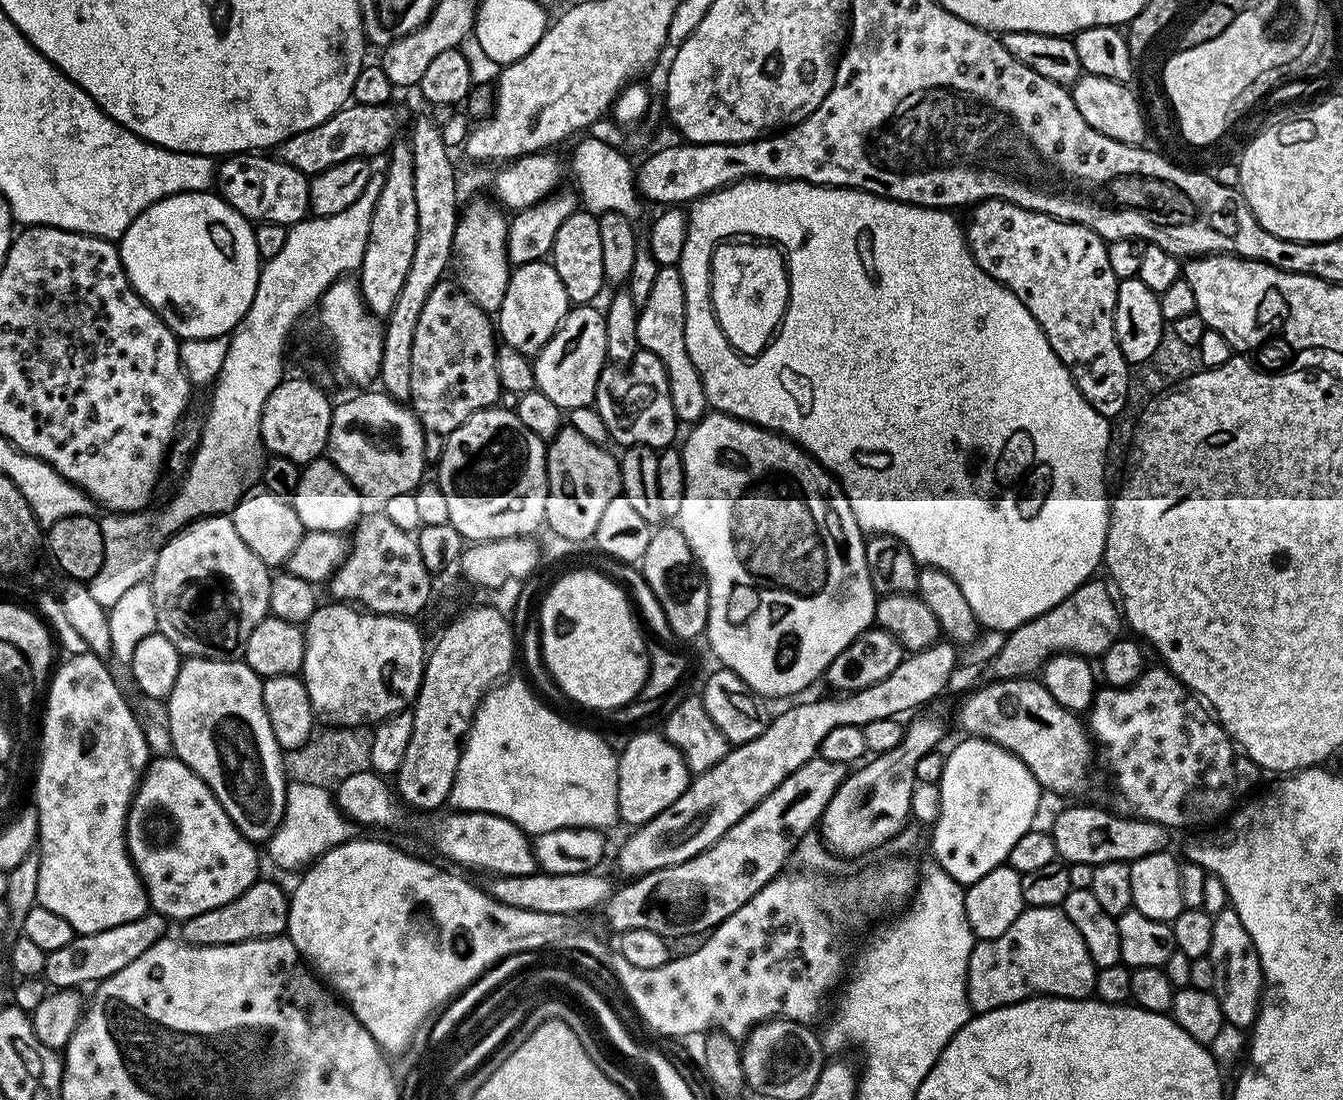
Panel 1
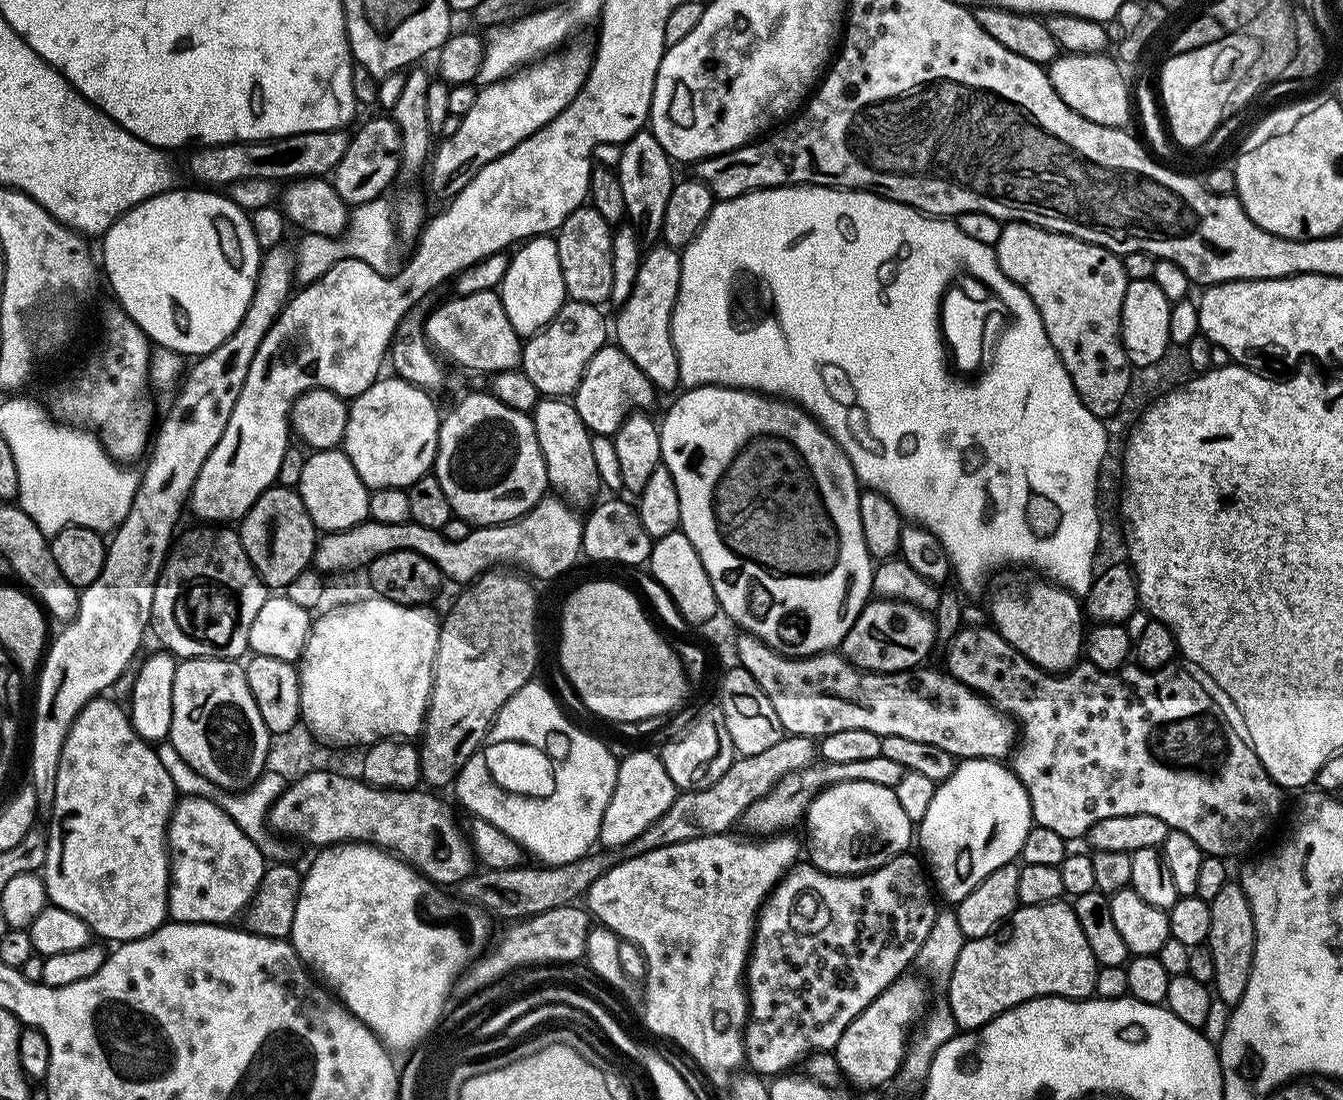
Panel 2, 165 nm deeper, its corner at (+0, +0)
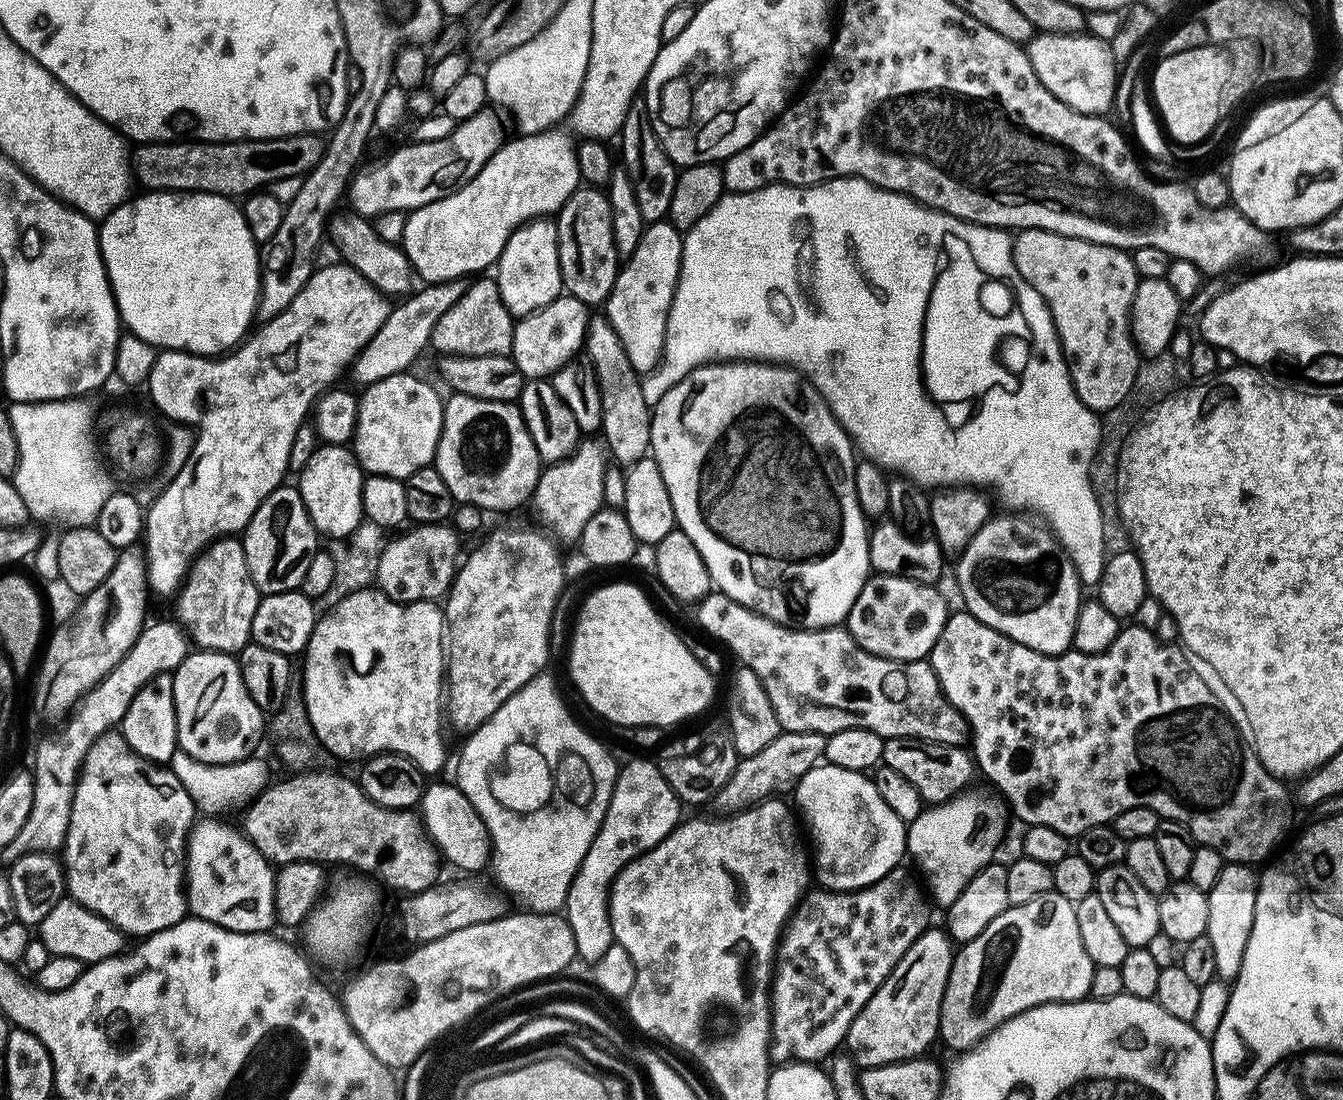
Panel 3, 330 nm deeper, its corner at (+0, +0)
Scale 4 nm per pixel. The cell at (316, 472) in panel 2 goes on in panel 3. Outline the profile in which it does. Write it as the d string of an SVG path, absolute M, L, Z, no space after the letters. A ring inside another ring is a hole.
M324 444L306 462L304 471L299 473L298 487L302 502L310 514L317 533L324 532L331 538L343 538L353 532L364 516L362 490L366 476L362 471L356 453L351 447L338 444Z

